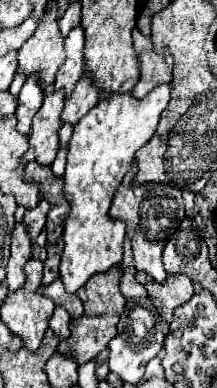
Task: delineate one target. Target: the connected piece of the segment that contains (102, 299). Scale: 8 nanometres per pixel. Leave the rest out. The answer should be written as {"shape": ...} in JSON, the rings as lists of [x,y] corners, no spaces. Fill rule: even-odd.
{"shape":[[[120,265],[108,269],[106,273],[96,273],[76,293],[82,299],[82,303],[84,303],[84,315],[82,315],[82,319],[72,319],[70,337],[68,337],[70,351],[60,351],[60,353],[70,353],[80,365],[88,363],[90,359],[94,359],[110,343],[110,339],[116,337],[116,323],[118,323],[120,313],[124,311],[124,305],[126,305],[126,297],[118,289],[120,275],[122,275]]]}

